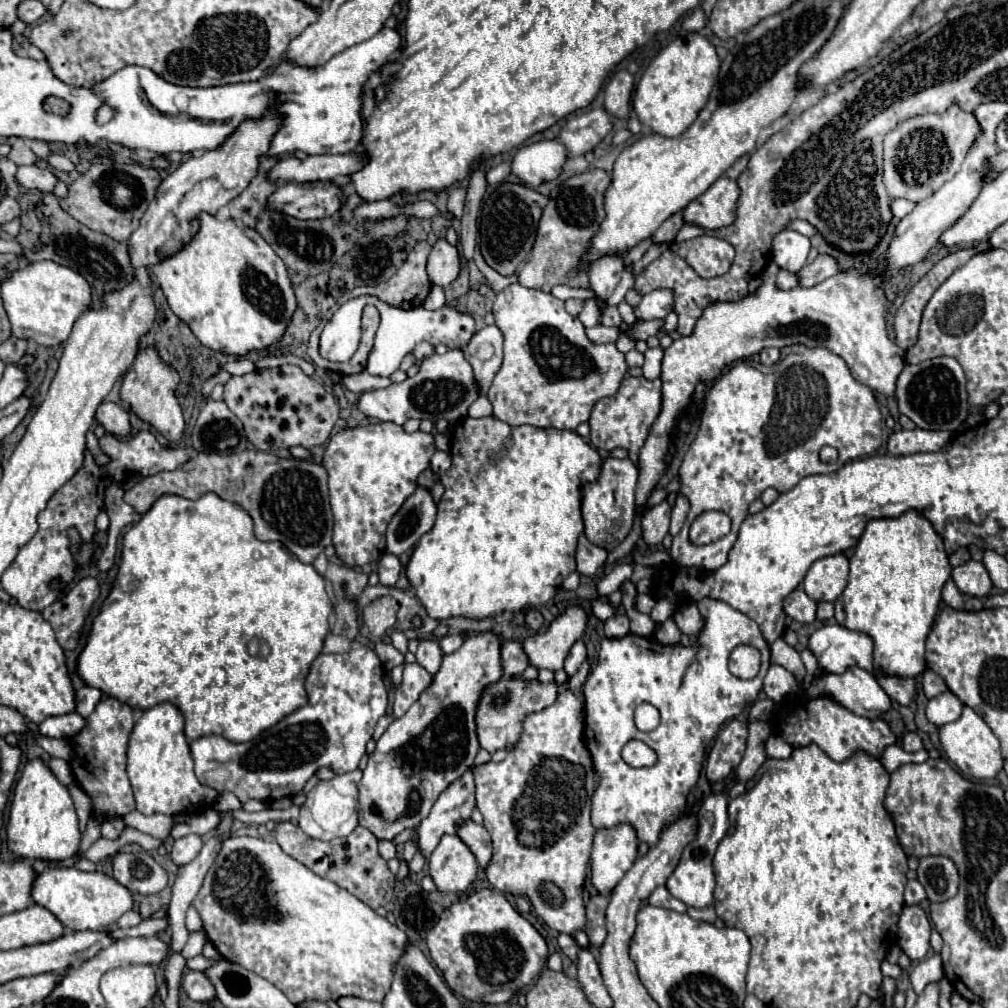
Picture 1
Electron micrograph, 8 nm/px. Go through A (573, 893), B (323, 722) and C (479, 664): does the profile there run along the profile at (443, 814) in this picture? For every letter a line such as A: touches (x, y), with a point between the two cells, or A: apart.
A: touches (475, 787)
B: apart
C: touches (440, 794)

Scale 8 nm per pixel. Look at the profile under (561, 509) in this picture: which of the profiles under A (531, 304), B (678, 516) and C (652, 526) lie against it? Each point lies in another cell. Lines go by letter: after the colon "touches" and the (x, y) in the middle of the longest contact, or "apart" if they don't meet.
A: touches (530, 425)
B: apart
C: apart

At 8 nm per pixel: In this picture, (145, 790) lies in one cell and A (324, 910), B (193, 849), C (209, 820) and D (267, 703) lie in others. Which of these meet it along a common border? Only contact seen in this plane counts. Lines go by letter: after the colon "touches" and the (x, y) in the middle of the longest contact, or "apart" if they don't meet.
A: apart
B: apart
C: touches (202, 810)
D: touches (177, 708)

